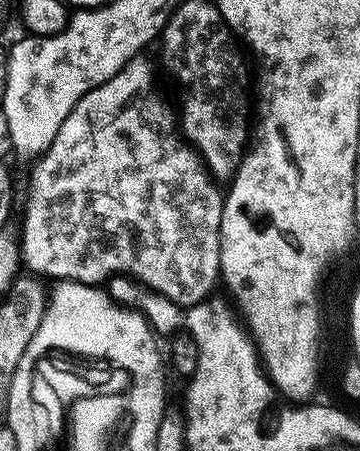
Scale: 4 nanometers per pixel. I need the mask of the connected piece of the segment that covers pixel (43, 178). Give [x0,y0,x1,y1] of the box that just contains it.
[20,68,223,308]

